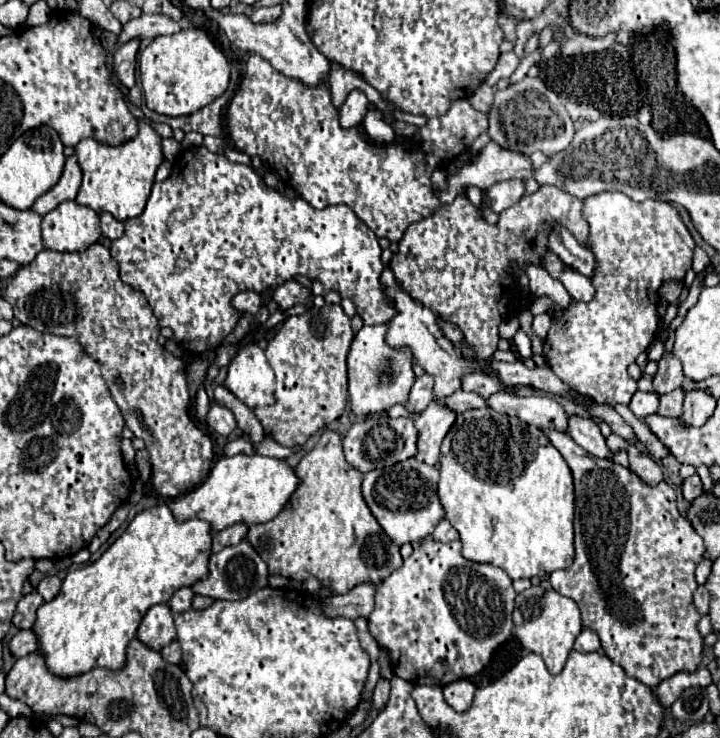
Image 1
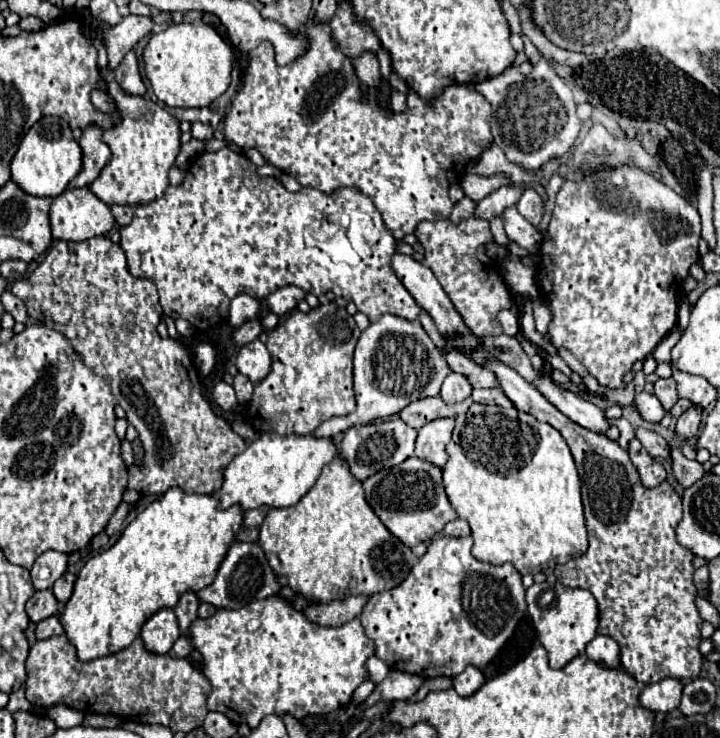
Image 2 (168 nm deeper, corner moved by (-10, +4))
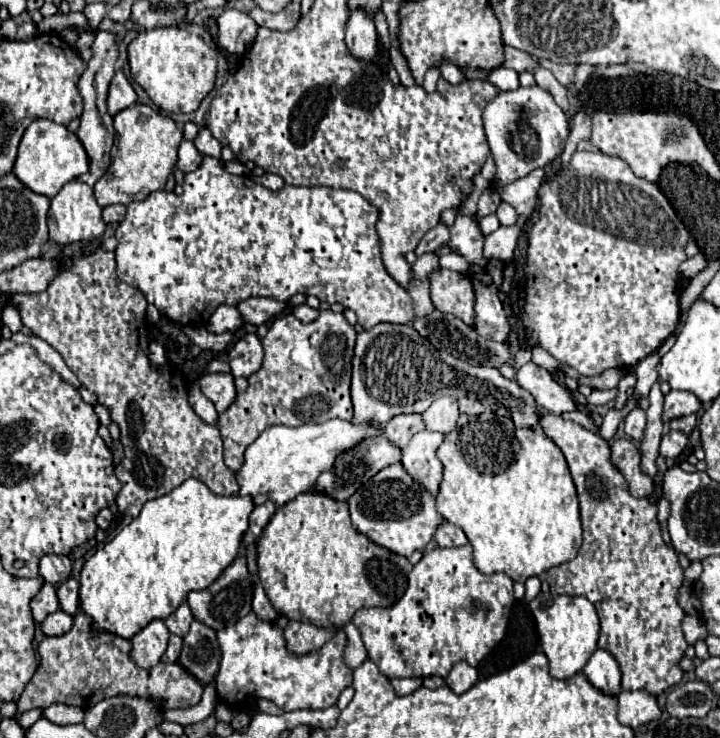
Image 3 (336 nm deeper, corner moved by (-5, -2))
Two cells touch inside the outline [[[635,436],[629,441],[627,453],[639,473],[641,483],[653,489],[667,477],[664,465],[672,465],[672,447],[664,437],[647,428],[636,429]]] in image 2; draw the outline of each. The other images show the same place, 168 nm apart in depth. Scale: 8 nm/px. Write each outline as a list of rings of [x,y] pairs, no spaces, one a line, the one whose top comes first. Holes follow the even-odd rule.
[[[643,427],[635,430],[635,436],[651,457],[662,460],[662,462],[668,466],[672,465],[672,447],[669,446],[669,443],[665,441],[664,437]]]
[[[637,438],[629,441],[627,453],[633,466],[637,469],[644,487],[653,489],[666,479],[667,473],[664,462],[651,457]]]

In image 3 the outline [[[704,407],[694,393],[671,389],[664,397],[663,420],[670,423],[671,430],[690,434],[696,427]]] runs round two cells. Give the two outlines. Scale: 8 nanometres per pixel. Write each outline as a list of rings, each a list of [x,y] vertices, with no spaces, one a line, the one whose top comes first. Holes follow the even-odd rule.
[[[671,389],[664,397],[663,420],[664,422],[670,422],[672,419],[685,415],[700,415],[704,407],[694,393]]]
[[[697,414],[685,415],[684,417],[678,417],[672,419],[669,423],[671,430],[684,431],[684,433],[690,434],[698,423]]]

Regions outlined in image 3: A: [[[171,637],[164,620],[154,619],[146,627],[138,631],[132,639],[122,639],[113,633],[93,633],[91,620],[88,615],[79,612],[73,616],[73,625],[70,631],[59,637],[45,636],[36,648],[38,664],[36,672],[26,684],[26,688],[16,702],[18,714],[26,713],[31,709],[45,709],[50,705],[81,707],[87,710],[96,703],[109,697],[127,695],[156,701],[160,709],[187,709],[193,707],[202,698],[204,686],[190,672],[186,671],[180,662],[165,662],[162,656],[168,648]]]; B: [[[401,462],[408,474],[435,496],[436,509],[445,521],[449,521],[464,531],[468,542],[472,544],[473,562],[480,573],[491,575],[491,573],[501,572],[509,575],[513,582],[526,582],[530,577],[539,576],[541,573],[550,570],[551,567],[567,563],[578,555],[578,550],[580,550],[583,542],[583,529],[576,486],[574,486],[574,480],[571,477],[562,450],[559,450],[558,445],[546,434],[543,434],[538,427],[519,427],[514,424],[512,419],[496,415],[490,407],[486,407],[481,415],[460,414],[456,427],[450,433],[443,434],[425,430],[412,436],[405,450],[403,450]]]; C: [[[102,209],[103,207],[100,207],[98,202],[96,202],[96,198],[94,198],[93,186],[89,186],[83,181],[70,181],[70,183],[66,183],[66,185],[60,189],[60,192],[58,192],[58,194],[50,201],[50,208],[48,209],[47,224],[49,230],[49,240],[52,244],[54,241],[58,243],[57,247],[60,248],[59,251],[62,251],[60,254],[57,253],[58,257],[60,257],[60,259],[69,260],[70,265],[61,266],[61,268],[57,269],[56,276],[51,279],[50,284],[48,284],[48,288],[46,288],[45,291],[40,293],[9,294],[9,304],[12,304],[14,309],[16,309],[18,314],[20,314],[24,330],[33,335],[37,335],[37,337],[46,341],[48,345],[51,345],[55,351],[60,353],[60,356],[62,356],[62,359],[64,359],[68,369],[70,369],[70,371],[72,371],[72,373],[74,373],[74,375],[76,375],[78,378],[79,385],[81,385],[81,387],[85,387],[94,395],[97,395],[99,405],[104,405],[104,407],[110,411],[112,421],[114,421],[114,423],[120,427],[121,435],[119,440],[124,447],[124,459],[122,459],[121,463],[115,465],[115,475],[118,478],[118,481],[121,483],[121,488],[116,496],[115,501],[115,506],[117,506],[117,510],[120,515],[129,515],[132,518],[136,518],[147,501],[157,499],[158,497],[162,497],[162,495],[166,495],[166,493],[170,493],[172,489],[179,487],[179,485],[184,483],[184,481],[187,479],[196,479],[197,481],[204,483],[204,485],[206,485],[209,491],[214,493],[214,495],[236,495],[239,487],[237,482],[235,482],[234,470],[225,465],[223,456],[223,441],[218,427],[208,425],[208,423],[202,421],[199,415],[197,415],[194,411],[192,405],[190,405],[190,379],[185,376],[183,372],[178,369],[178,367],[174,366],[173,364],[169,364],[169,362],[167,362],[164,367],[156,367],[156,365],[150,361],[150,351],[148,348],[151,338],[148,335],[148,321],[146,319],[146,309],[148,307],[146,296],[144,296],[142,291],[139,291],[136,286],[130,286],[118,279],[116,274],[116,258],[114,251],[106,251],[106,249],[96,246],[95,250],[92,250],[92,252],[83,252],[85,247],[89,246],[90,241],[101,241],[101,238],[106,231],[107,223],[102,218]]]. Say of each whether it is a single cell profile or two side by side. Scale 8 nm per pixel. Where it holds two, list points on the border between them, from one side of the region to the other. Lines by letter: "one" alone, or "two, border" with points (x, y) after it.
A: two, border (130, 640), (130, 656), (141, 667), (151, 667), (161, 660)
B: two, border (445, 434), (435, 453), (435, 456), (442, 465), (442, 477), (436, 495)
C: two, border (88, 242), (86, 240), (75, 240), (59, 247)

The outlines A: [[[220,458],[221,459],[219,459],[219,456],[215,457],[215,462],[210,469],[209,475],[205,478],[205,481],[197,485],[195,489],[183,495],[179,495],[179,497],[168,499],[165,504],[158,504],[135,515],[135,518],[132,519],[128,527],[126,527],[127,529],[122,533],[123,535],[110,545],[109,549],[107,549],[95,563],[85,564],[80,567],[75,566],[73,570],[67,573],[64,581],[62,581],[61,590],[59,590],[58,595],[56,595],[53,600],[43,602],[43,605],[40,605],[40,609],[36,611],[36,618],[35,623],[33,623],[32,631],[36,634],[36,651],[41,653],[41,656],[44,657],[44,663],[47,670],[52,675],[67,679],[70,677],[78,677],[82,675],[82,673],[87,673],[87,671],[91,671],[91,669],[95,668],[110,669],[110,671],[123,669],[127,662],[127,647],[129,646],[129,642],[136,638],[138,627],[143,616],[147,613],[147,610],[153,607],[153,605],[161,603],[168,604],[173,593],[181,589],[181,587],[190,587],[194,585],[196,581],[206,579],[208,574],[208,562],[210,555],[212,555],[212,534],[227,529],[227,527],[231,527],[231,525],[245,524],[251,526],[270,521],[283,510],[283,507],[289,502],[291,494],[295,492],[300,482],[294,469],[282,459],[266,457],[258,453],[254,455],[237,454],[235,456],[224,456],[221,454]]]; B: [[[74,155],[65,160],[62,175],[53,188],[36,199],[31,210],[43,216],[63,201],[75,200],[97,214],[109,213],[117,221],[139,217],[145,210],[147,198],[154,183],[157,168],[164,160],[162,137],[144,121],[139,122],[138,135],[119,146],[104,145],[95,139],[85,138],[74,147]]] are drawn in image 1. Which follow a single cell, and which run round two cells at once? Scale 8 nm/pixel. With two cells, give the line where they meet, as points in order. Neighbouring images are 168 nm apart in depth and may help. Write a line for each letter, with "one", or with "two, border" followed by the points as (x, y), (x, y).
A: two, border (165, 503), (172, 517), (177, 522), (190, 518), (201, 518), (208, 524), (212, 533)
B: two, border (74, 154), (81, 171), (81, 181), (75, 199)

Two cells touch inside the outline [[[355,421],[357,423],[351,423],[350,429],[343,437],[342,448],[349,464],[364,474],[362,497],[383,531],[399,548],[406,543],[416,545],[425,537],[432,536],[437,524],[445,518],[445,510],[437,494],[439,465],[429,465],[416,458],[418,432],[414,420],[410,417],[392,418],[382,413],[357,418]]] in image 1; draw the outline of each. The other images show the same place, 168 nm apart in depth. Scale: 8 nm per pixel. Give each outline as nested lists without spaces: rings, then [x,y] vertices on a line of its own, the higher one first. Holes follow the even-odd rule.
[[[385,413],[355,419],[343,437],[342,448],[345,459],[360,473],[373,469],[384,469],[416,457],[418,432],[415,422],[410,417],[392,418]]]
[[[416,457],[364,473],[362,497],[365,504],[399,548],[406,543],[416,545],[425,537],[432,536],[437,524],[445,518],[445,510],[437,494],[439,476],[439,465],[429,465]]]

